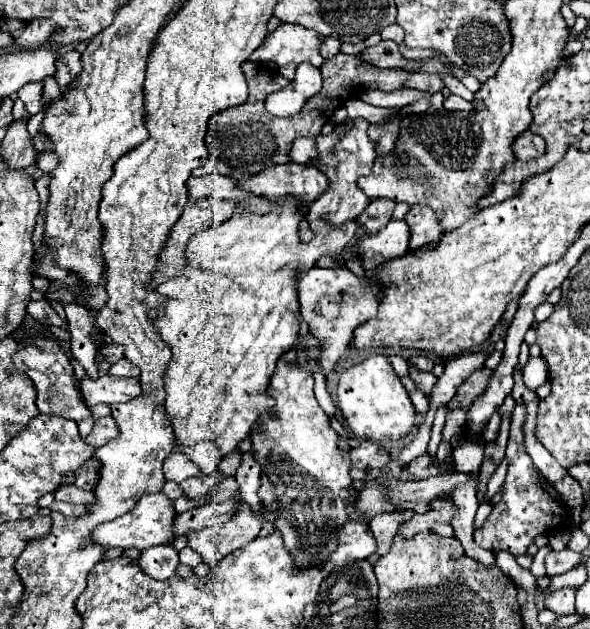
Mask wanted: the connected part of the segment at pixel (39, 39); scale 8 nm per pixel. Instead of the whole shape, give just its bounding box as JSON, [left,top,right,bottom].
[16,19,56,49]

